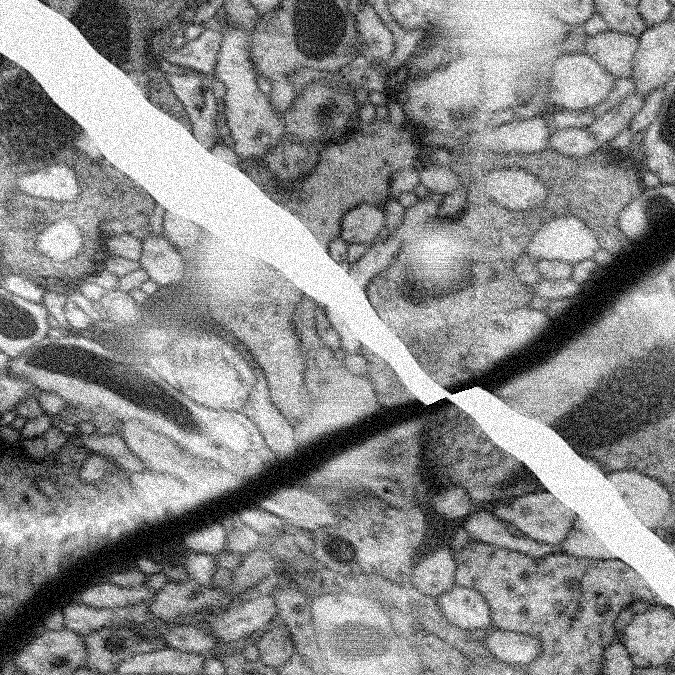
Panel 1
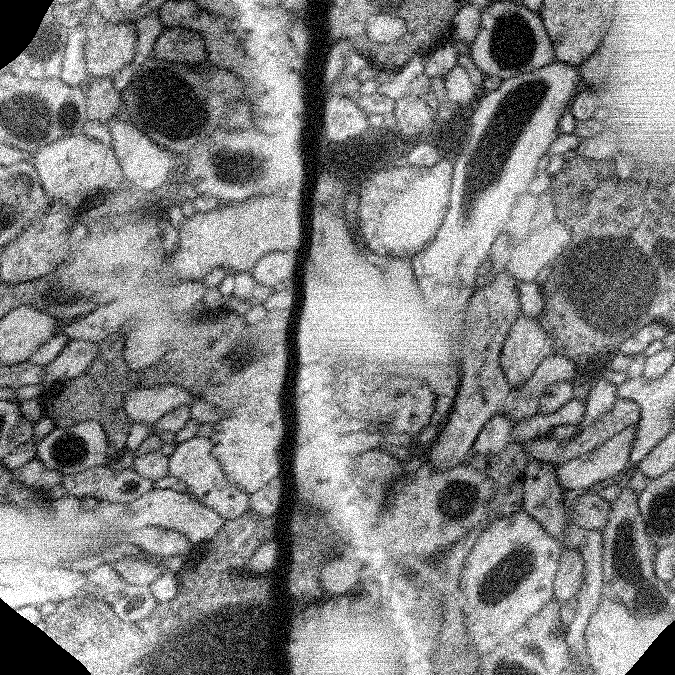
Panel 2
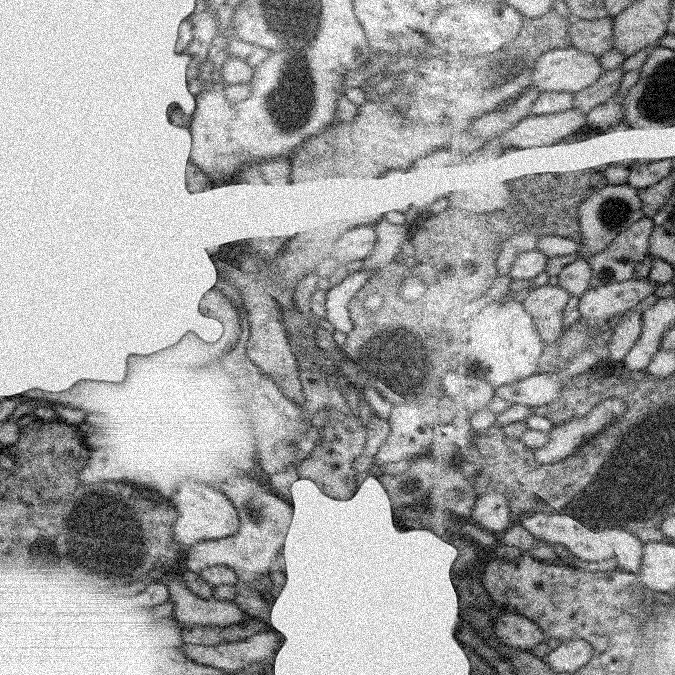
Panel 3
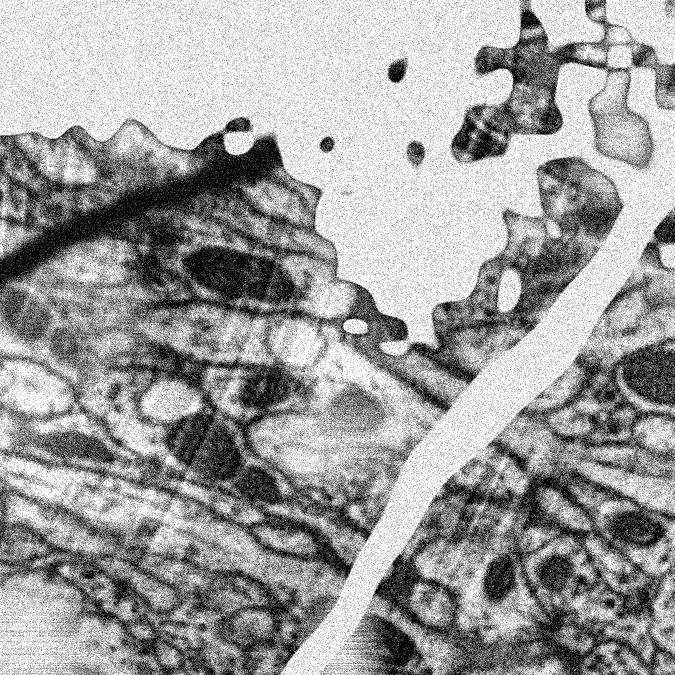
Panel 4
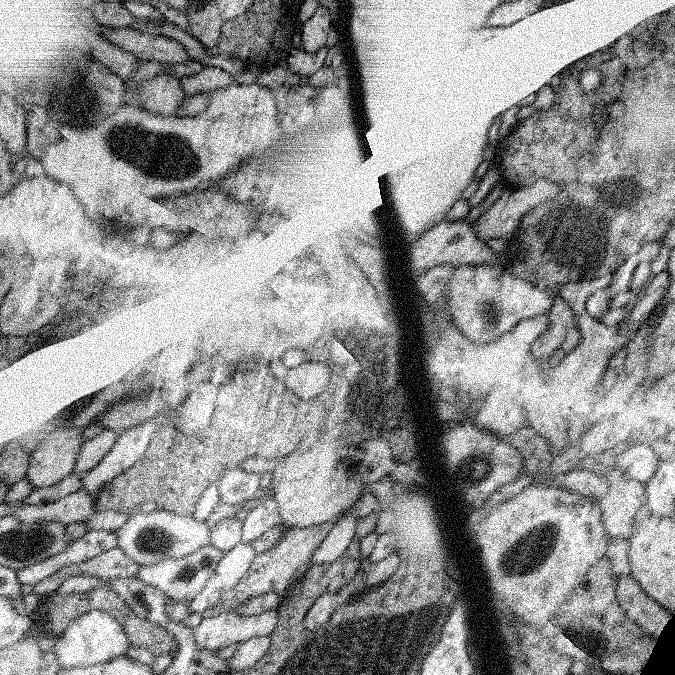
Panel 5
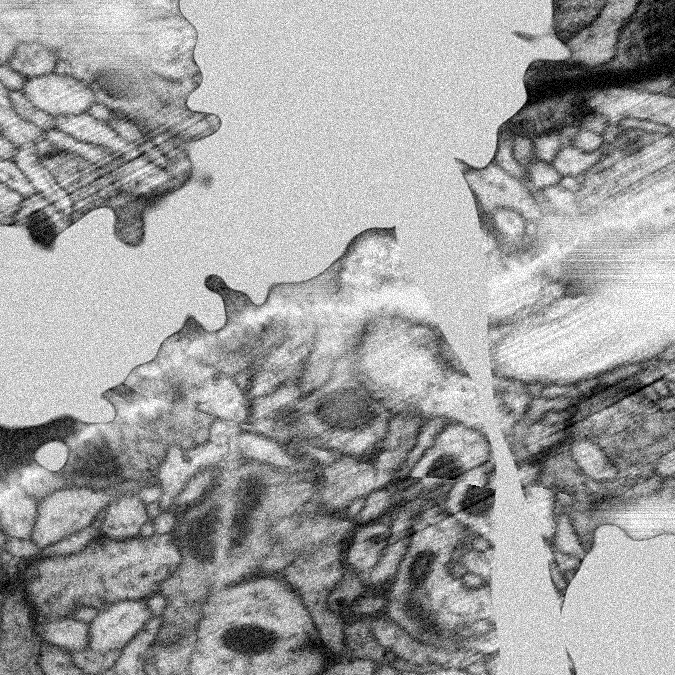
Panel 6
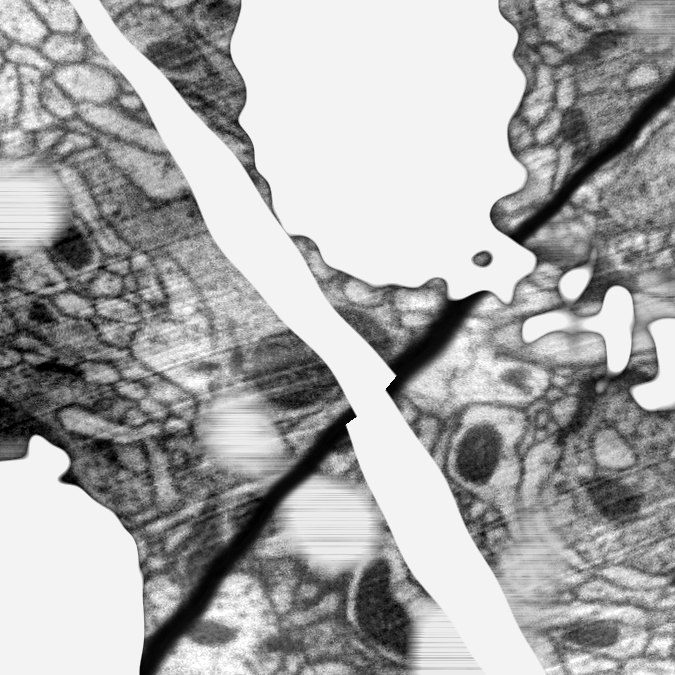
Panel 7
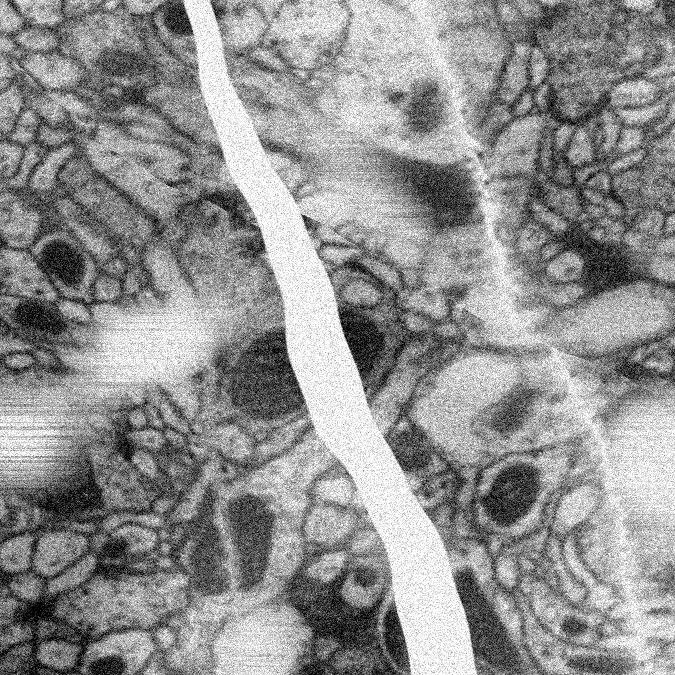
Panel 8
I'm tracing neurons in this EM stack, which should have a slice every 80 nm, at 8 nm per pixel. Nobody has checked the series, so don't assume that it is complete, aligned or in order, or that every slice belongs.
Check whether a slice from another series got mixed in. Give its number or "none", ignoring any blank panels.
4

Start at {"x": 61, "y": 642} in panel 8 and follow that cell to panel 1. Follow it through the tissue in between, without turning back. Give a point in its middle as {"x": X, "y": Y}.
{"x": 515, "y": 649}

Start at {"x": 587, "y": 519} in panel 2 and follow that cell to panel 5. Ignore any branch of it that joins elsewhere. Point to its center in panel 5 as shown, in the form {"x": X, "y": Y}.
{"x": 641, "y": 461}

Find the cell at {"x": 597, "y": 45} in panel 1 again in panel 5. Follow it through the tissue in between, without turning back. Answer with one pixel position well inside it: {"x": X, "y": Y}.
{"x": 11, "y": 467}

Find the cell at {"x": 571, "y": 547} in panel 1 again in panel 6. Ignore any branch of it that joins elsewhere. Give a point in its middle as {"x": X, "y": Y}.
{"x": 16, "y": 518}

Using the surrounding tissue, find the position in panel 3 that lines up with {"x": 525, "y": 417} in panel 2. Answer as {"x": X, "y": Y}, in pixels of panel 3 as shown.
{"x": 260, "y": 567}

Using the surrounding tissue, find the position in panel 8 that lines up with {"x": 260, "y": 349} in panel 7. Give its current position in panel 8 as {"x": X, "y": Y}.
{"x": 242, "y": 355}

